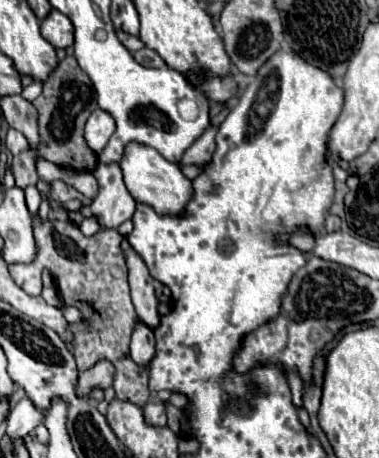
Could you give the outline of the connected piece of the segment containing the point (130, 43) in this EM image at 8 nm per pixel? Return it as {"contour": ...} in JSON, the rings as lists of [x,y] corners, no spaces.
{"contour":[[[118,30],[116,36],[118,36],[118,40],[122,42],[122,46],[124,46],[126,50],[130,50],[130,52],[136,52],[136,50],[144,48],[144,44],[142,44],[142,40],[140,40],[138,36],[130,36],[130,34],[122,32],[122,30]]]}

